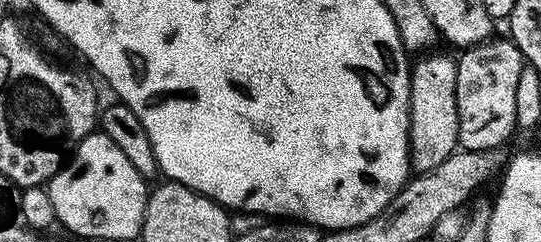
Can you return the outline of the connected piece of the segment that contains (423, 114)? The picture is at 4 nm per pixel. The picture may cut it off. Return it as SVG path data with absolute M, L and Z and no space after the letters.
M426 53L410 69L410 165L415 172L433 171L459 150L458 114L456 113L456 69L457 62L446 55Z

